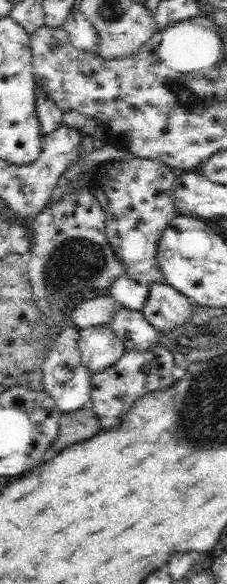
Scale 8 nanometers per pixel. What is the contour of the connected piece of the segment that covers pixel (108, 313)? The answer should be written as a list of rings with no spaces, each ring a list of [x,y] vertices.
[[[108,294],[77,302],[76,307],[68,315],[73,326],[84,330],[91,326],[110,326],[118,309],[122,309],[122,304],[118,304]]]

